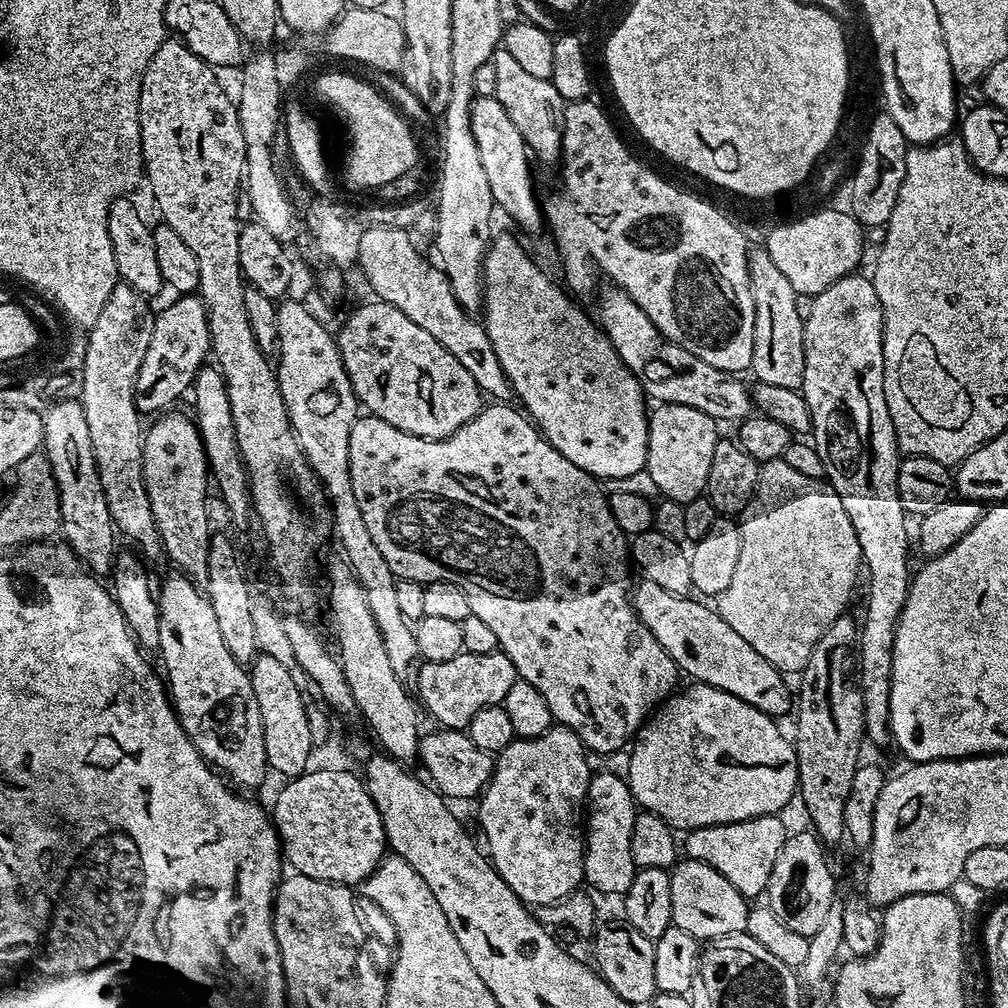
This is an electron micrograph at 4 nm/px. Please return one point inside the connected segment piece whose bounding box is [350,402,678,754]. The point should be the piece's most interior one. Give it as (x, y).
(529, 537)

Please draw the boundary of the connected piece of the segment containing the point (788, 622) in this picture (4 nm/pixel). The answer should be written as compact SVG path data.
M808 486L805 492L796 492L793 496L784 496L777 504L772 504L769 508L764 508L761 512L756 512L748 521L740 524L742 534L742 550L738 554L738 567L734 570L734 578L730 586L718 597L718 611L720 616L730 624L731 629L742 634L742 638L750 642L751 646L757 650L767 662L773 664L781 673L799 673L806 666L818 638L826 634L828 627L834 623L838 617L845 615L848 599L852 596L852 591L856 588L856 575L861 575L862 561L860 559L860 547L858 546L858 534L854 534L854 526L850 526L850 518L842 506L842 502L834 495L831 487L828 486Z

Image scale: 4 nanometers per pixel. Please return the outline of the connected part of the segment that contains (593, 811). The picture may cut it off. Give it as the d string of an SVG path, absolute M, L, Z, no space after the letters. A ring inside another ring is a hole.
M596 772L589 779L584 841L584 879L589 889L597 888L608 896L620 898L628 891L630 882L634 882L638 869L630 854L630 830L634 830L637 811L625 777Z

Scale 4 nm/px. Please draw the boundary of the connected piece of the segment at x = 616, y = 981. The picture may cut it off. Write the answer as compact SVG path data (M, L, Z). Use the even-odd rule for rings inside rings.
M623 918L597 923L595 933L591 937L592 952L596 955L595 971L612 987L612 995L630 1002L634 1006L651 1005L657 996L654 982L654 950L655 943L646 934L634 930Z

